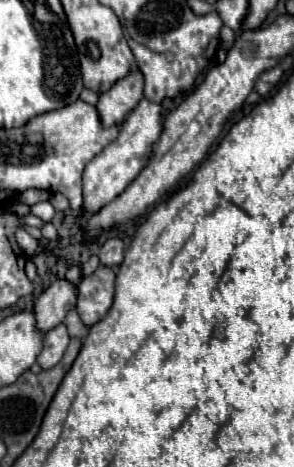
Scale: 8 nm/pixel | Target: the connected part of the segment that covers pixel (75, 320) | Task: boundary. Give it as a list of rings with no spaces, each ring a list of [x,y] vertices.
[[[71,308],[71,310],[69,310],[69,314],[67,314],[67,318],[65,318],[65,322],[63,322],[63,324],[67,326],[67,332],[69,332],[69,336],[71,336],[71,338],[85,338],[87,330],[85,330],[83,322],[79,320],[79,314],[77,314],[77,310],[75,310],[75,308]]]

